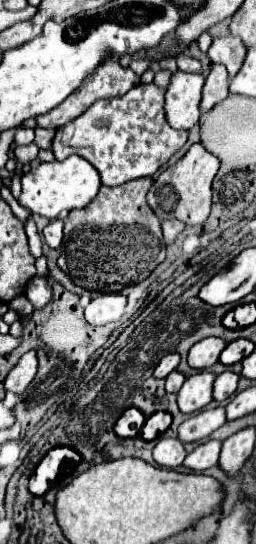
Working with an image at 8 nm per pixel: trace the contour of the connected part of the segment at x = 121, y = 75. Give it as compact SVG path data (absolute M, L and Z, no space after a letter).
M119 60L103 62L97 68L97 74L93 78L87 78L81 88L77 88L57 110L51 110L49 114L37 116L39 128L61 128L75 120L81 112L85 112L93 102L105 100L105 98L117 98L125 92L129 92L135 84L139 84L139 76L131 68L123 68Z

